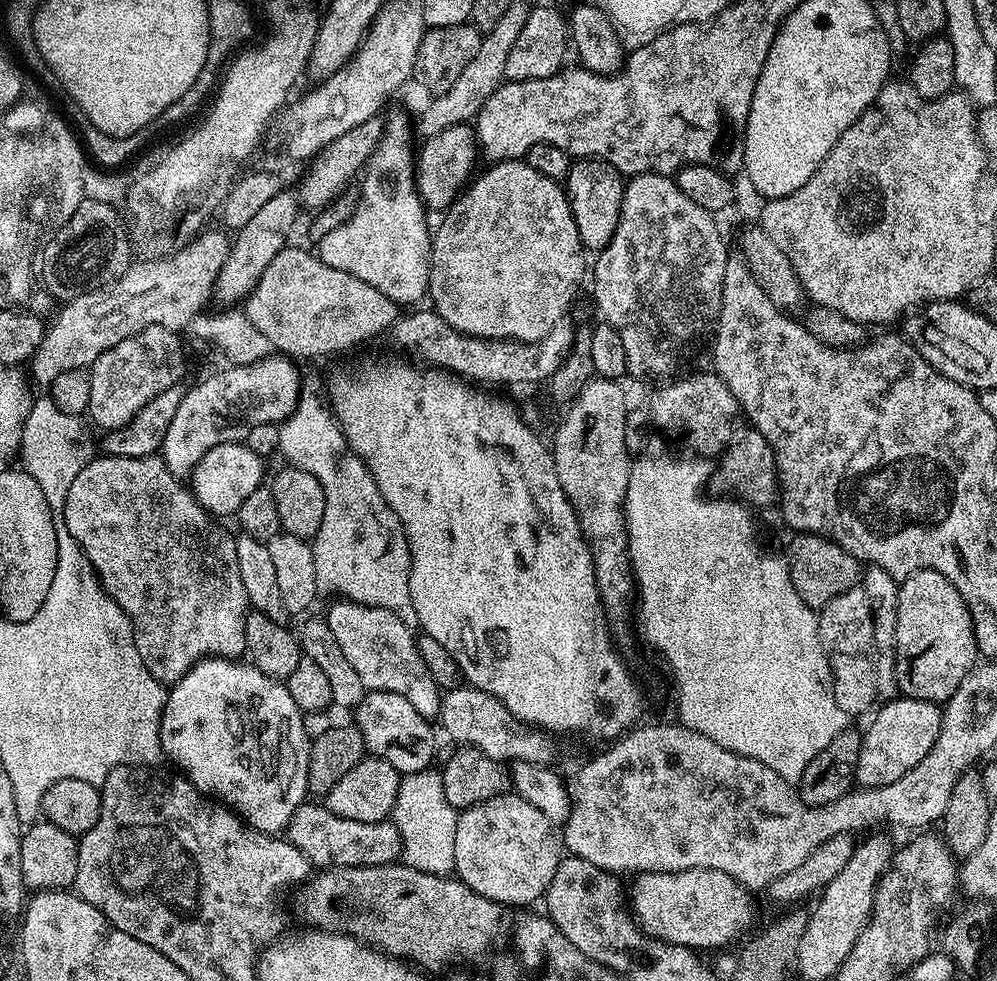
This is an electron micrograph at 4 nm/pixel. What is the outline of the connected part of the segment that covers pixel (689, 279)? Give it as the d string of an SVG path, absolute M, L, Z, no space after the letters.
M642 173L640 175L633 175L631 179L625 183L624 186L624 197L622 198L622 214L618 218L618 230L614 230L614 238L610 238L610 242L608 245L598 253L595 257L596 265L591 265L590 268L590 280L592 276L592 292L596 295L596 308L598 311L601 312L603 323L609 324L611 328L614 330L618 330L618 338L622 338L622 350L626 350L626 362L628 363L628 371L627 375L637 376L640 380L656 380L652 382L660 382L663 381L665 378L671 377L673 373L672 371L675 370L676 367L680 364L680 359L684 356L684 351L687 350L688 347L691 346L692 343L695 342L696 339L699 338L700 335L703 334L704 331L711 329L713 325L715 325L719 314L720 314L720 307L722 306L722 294L724 293L724 287L722 286L722 278L726 274L726 266L728 265L730 259L730 253L728 253L728 248L724 245L724 236L720 233L720 228L716 225L717 217L713 215L713 213L708 212L702 206L698 206L698 202L694 202L690 198L686 198L686 194L682 194L682 190L678 185L676 185L675 179L671 175L660 175L658 173Z

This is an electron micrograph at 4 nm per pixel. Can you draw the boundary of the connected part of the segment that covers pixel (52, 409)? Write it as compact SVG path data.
M44 396L33 401L23 427L18 457L20 463L22 462L21 467L39 482L52 517L54 520L60 520L60 524L66 524L66 496L70 487L94 454L91 442L84 436L82 421L80 416L66 414L64 410L60 410L50 396Z

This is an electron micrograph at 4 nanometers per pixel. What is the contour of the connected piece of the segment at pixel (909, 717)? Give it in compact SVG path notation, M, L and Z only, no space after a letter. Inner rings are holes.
M909 696L892 698L881 703L875 712L876 717L869 722L868 729L863 729L860 738L860 757L854 777L855 783L865 788L890 786L902 774L910 774L930 754L940 733L942 708L931 700L915 700Z

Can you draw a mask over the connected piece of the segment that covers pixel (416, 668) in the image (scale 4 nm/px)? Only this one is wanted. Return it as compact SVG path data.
M336 598L336 601L328 608L326 619L330 630L334 630L334 638L338 638L338 646L342 646L342 654L354 666L358 678L362 678L365 689L374 692L397 692L418 710L418 714L429 718L436 718L440 715L440 697L442 695L441 685L437 684L435 678L426 668L426 662L422 660L420 646L417 637L412 637L413 629L398 614L394 614L385 608L378 606L366 606L353 600Z

